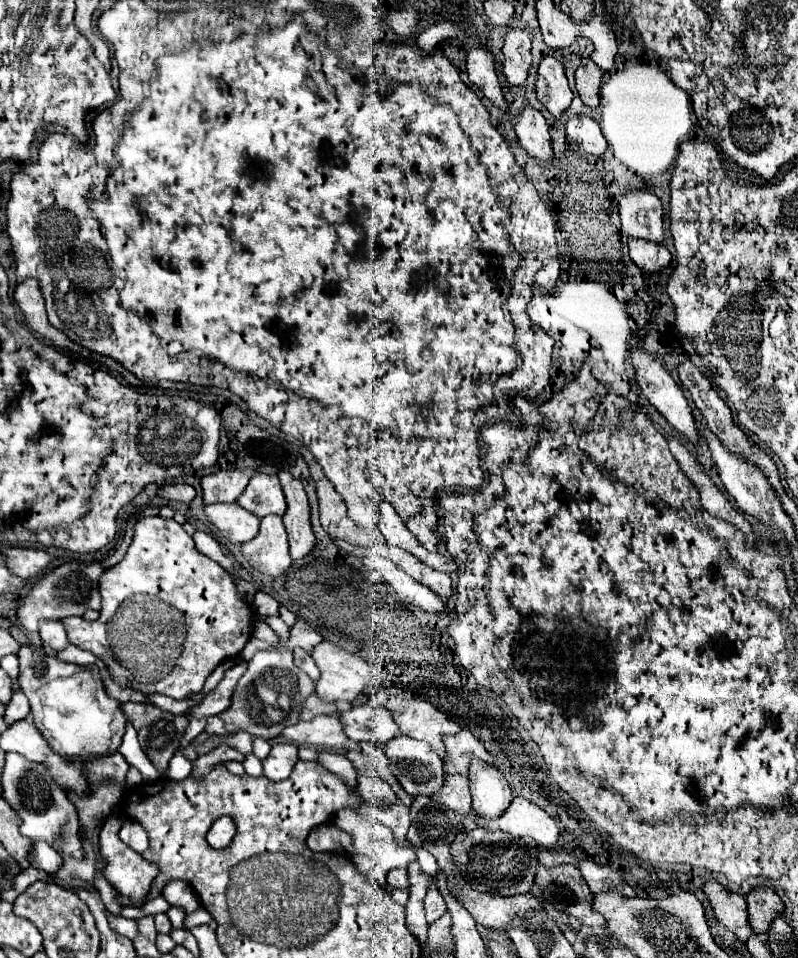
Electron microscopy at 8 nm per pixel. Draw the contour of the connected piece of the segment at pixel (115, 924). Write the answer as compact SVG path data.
M106 912L106 918L108 918L108 924L110 924L110 928L114 932L118 932L118 934L130 938L130 940L136 938L138 928L136 928L136 922L134 920L128 920L128 918L122 918L122 916L114 916L110 912Z

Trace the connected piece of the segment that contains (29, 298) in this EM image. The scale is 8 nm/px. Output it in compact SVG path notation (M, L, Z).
M26 280L22 284L18 284L16 288L16 304L22 310L22 316L26 320L26 324L38 332L42 338L50 340L54 346L64 348L68 346L68 336L64 332L58 332L56 328L50 326L48 318L46 318L46 308L44 308L44 300L42 300L42 292L36 280Z

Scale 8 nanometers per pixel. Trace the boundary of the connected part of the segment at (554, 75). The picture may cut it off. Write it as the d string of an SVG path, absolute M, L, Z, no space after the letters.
M546 56L540 62L536 96L554 118L560 118L572 102L572 90L564 76L564 66L554 56Z

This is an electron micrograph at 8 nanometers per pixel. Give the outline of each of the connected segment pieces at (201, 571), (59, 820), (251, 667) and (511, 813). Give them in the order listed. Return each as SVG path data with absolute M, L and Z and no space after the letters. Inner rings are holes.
M162 516L140 518L124 560L102 574L98 590L102 592L102 610L96 622L86 622L84 618L74 616L62 620L68 642L98 656L108 666L116 684L142 694L158 692L184 700L192 692L202 692L202 686L212 670L220 662L236 658L252 638L256 614L252 612L250 604L238 594L230 574L218 562L200 554L192 536L188 536L176 520L166 520ZM112 618L114 642L110 642L106 628Z
M14 752L6 754L6 766L4 766L4 776L2 776L2 786L4 786L4 800L10 802L10 806L18 812L20 820L22 820L22 826L20 826L20 832L32 840L44 840L50 848L54 848L50 844L50 840L54 840L54 836L58 836L58 828L62 828L62 834L64 834L64 842L60 844L60 852L66 854L66 856L74 856L76 860L80 858L82 860L82 840L78 840L78 816L76 816L76 808L74 804L68 800L66 792L62 788L58 788L58 784L52 780L52 776L48 774L48 770L42 766L42 764L34 764L34 762L26 762L24 756L18 756Z
M258 650L248 662L246 674L238 680L234 700L226 712L218 714L226 732L250 732L260 738L276 738L286 726L298 722L298 714L306 698L314 692L314 682L294 666L292 652L288 650Z
M514 798L508 810L498 820L482 820L480 816L476 816L474 822L486 830L502 830L520 838L528 836L538 846L546 848L552 848L558 842L556 822L526 798Z

